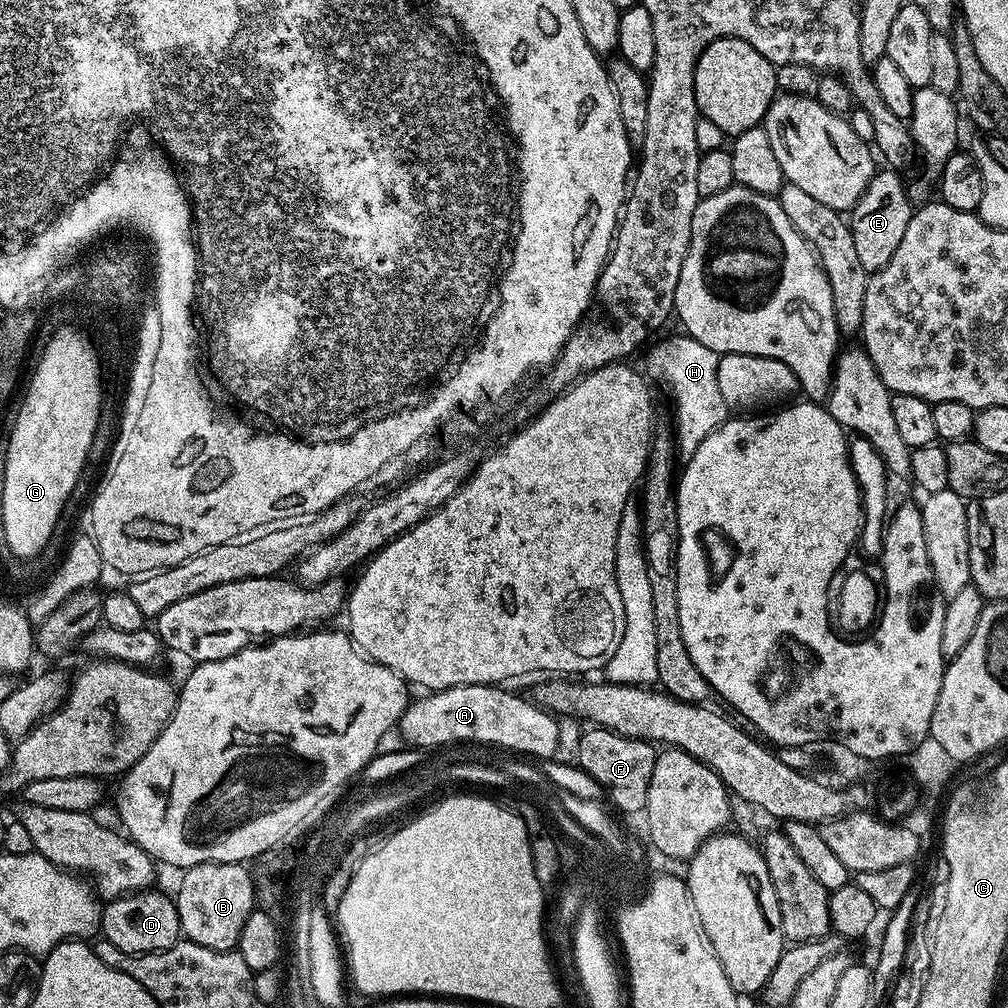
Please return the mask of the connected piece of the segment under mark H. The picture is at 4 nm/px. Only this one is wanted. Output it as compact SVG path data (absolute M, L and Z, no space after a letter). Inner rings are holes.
M679 335L662 341L653 350L652 368L664 379L664 384L668 387L669 394L672 395L672 416L676 419L676 424L674 423L676 451L679 459L687 462L694 454L694 450L698 450L698 446L702 446L702 442L706 442L706 438L710 438L714 429L720 428L724 425L725 420L729 419L730 409L723 401L722 393L718 388L718 368L722 357L721 353L710 350L710 346L702 346L702 342L698 342L692 336Z

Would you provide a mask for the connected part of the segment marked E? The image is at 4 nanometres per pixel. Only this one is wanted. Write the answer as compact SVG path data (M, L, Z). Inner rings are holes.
M896 170L877 171L866 186L862 198L850 212L854 246L862 266L870 274L886 266L886 262L894 258L894 250L898 250L898 242L902 242L902 234L906 234L906 226L910 226L914 204L909 200L908 189L905 181L900 181L900 176L901 173Z

